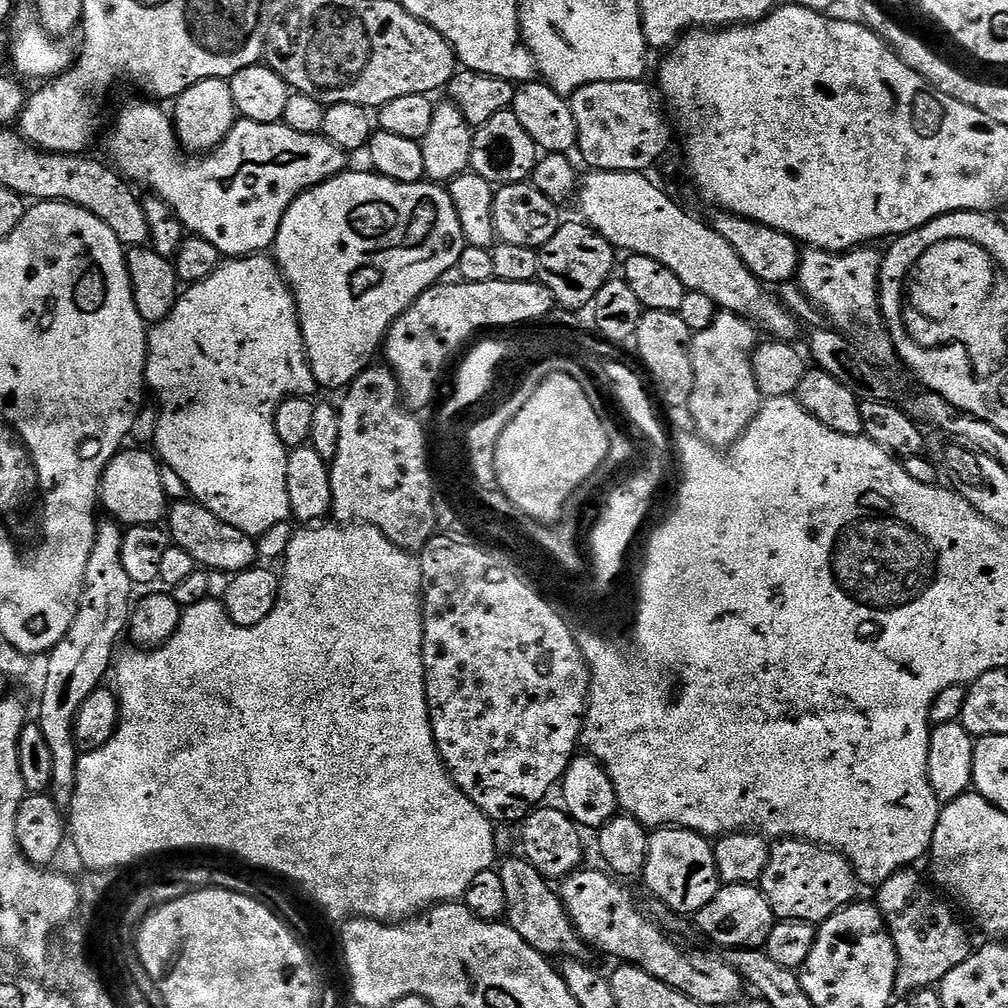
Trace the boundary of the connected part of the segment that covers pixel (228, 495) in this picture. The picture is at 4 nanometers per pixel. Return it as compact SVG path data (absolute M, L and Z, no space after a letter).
M257 254L243 258L228 258L221 263L210 278L202 282L185 287L179 293L174 310L162 322L151 325L148 334L148 365L144 371L144 378L149 389L156 391L160 399L160 421L156 424L156 448L154 452L162 461L163 467L174 470L182 482L186 482L189 493L204 507L210 509L222 522L230 522L234 530L242 530L242 534L258 538L270 530L275 524L289 523L290 490L286 490L286 466L288 465L289 449L285 448L282 438L278 438L278 430L274 430L276 407L292 396L313 395L318 385L312 367L308 361L308 352L304 348L304 339L300 329L300 315L296 309L296 300L292 290L280 271L275 259L268 254Z

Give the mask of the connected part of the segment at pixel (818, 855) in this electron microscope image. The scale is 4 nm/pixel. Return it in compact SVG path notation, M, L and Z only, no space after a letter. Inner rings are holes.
M791 838L777 839L771 849L758 887L770 902L770 910L777 921L801 920L819 926L857 899L856 872L841 852Z

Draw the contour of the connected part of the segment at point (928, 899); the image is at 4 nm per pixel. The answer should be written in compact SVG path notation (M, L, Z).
M916 870L896 872L885 884L879 885L877 892L880 893L874 897L874 900L880 913L884 915L884 921L888 927L888 933L892 936L896 947L896 957L900 963L896 968L897 993L915 994L921 990L931 989L939 985L940 981L946 978L946 974L954 970L954 966L968 959L970 947L968 948L968 936L964 933L963 926L956 921L955 914L924 885L923 878L916 873Z

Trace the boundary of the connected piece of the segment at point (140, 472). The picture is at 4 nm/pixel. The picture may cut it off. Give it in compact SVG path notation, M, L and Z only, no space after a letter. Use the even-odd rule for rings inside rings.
M125 447L108 463L100 479L99 503L103 511L105 508L107 515L121 526L160 526L165 523L170 511L170 501L162 486L161 461L151 451L148 452Z

